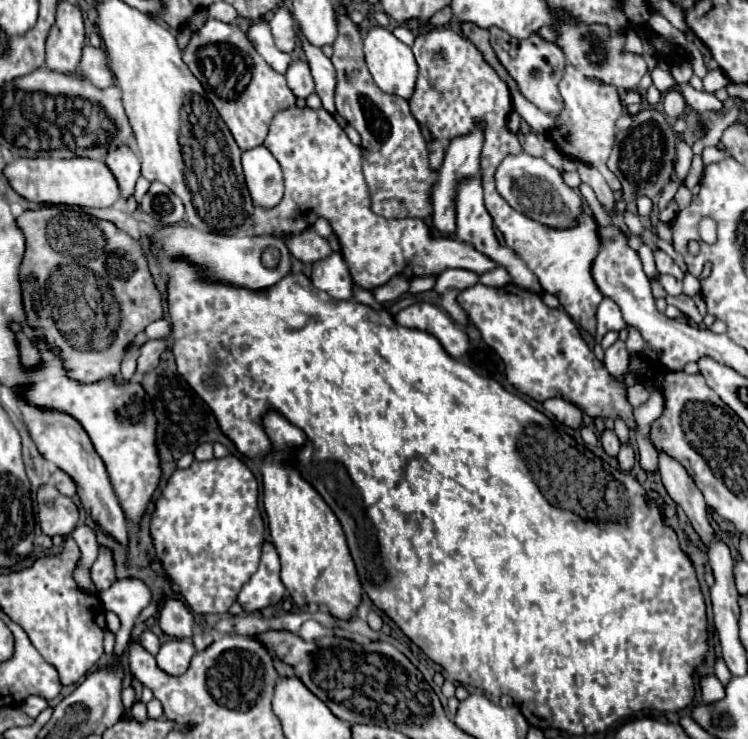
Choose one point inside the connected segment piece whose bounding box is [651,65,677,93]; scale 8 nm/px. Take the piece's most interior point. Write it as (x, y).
(662, 80)

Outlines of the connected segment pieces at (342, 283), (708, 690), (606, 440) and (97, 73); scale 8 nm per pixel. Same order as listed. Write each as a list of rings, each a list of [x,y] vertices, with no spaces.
[[[331,253],[329,257],[315,261],[311,281],[317,289],[327,291],[337,301],[351,299],[353,295],[353,281],[341,253]]]
[[[703,675],[699,679],[699,685],[701,685],[701,697],[705,703],[715,703],[725,697],[725,689],[715,675]]]
[[[605,431],[603,435],[601,435],[601,443],[603,443],[603,449],[605,449],[605,453],[607,455],[611,455],[611,457],[617,457],[617,453],[619,453],[619,439],[617,439],[617,435],[615,435],[615,431]]]
[[[85,45],[83,47],[83,59],[81,59],[81,75],[85,79],[89,79],[95,87],[99,89],[105,89],[113,83],[113,73],[109,69],[109,63],[107,63],[107,55],[103,49],[95,49],[91,45]]]

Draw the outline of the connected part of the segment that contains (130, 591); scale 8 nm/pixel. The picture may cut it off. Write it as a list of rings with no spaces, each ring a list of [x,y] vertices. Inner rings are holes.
[[[119,579],[111,589],[99,593],[101,603],[107,611],[113,611],[121,619],[121,629],[117,631],[117,641],[115,641],[115,653],[121,655],[129,637],[131,629],[139,617],[139,613],[151,603],[151,589],[145,585],[141,579]]]

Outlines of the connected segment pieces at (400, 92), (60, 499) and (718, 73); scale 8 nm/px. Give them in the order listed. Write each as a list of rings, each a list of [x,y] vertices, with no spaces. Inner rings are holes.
[[[373,27],[365,37],[365,61],[367,61],[369,73],[373,75],[379,89],[383,89],[389,95],[411,99],[411,95],[415,91],[417,69],[419,69],[413,53],[411,53],[411,47],[401,43],[389,29]]]
[[[45,483],[37,489],[37,517],[45,535],[67,537],[77,527],[79,509],[71,497],[61,495],[55,485]]]
[[[709,69],[703,77],[703,89],[707,93],[715,93],[717,89],[723,89],[729,85],[729,77],[721,69]]]

